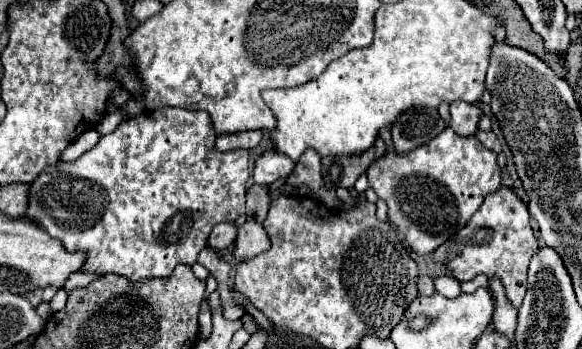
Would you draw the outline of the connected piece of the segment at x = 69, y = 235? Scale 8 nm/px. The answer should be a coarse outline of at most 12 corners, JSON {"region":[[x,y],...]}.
{"region":[[205,111],[125,119],[23,217],[81,273],[193,265],[245,215],[249,151]]}

